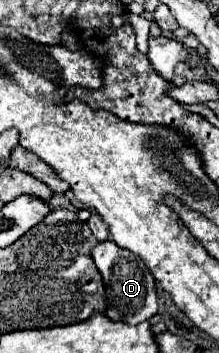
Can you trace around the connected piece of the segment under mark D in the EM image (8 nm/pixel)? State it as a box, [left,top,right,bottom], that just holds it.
[92,241,158,325]

